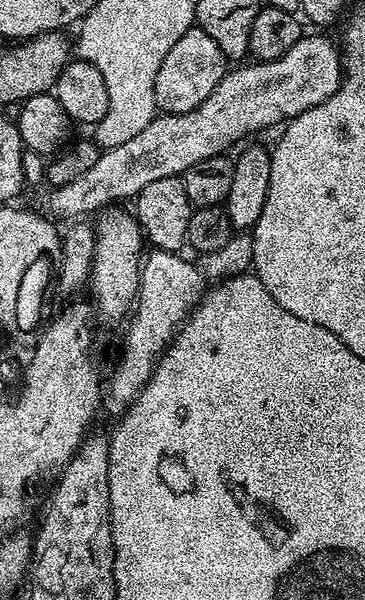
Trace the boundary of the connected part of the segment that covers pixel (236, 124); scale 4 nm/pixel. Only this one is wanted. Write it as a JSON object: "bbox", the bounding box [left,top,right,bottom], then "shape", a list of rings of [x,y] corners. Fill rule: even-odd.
{"bbox":[46,33,343,220],"shape":[[[304,33],[303,37],[297,40],[297,44],[293,44],[293,48],[289,48],[289,52],[285,52],[285,56],[277,60],[272,62],[255,60],[250,63],[252,66],[239,64],[228,69],[217,84],[217,88],[213,88],[213,92],[209,92],[207,99],[197,108],[193,108],[193,112],[160,113],[138,136],[133,136],[133,140],[129,140],[126,144],[117,144],[117,148],[112,150],[103,150],[97,164],[87,169],[78,180],[73,180],[73,184],[48,189],[46,213],[56,219],[67,218],[66,220],[79,220],[84,216],[91,216],[87,215],[91,213],[94,215],[112,204],[122,203],[119,202],[122,198],[134,199],[135,195],[141,192],[141,188],[145,188],[145,184],[153,184],[153,180],[181,176],[189,168],[193,168],[193,164],[201,160],[209,160],[209,156],[227,154],[234,142],[242,143],[247,140],[242,138],[247,138],[250,134],[265,129],[266,126],[278,127],[297,117],[301,112],[329,100],[329,96],[333,96],[333,92],[337,92],[339,85],[343,83],[343,59],[340,47],[336,43],[334,46],[323,35],[326,33],[315,33],[319,34]]]}

